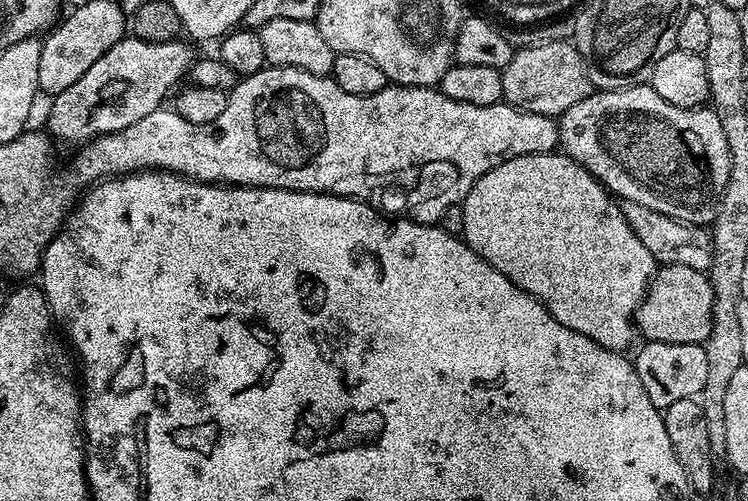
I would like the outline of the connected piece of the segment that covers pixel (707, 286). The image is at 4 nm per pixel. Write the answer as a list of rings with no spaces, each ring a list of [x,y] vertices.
[[[665,264],[648,286],[648,294],[638,313],[638,332],[645,341],[703,344],[712,329],[713,310],[712,281],[705,273],[690,270],[690,266]]]

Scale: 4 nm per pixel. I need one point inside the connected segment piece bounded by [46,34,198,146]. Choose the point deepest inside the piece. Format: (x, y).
(132, 79)

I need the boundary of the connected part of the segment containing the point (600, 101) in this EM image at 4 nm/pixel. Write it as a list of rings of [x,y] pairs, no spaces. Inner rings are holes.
[[[646,83],[593,91],[591,96],[582,98],[582,102],[570,106],[558,123],[559,147],[564,155],[584,167],[613,197],[638,202],[638,206],[650,206],[650,210],[658,210],[658,214],[666,214],[684,224],[708,226],[715,221],[730,178],[732,159],[722,122],[711,107],[674,106],[659,96],[651,83]]]

